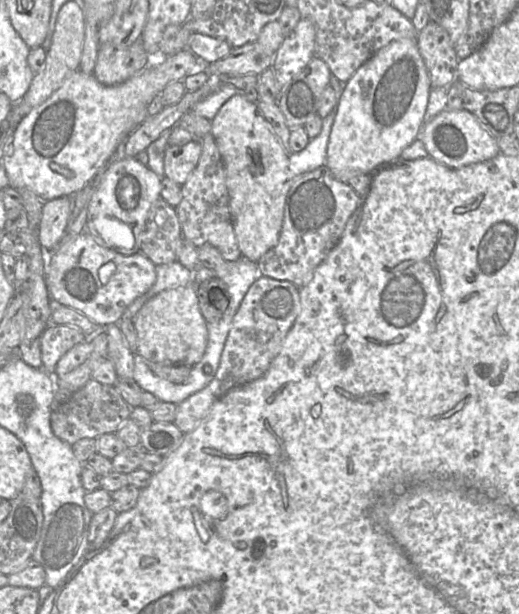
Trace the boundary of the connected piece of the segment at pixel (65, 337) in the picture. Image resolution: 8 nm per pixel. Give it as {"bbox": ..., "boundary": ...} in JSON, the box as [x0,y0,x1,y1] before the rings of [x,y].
{"bbox":[41,325,86,372],"boundary":[[[49,325],[41,336],[42,368],[55,372],[59,359],[76,344],[86,340],[78,328],[67,325]]]}

